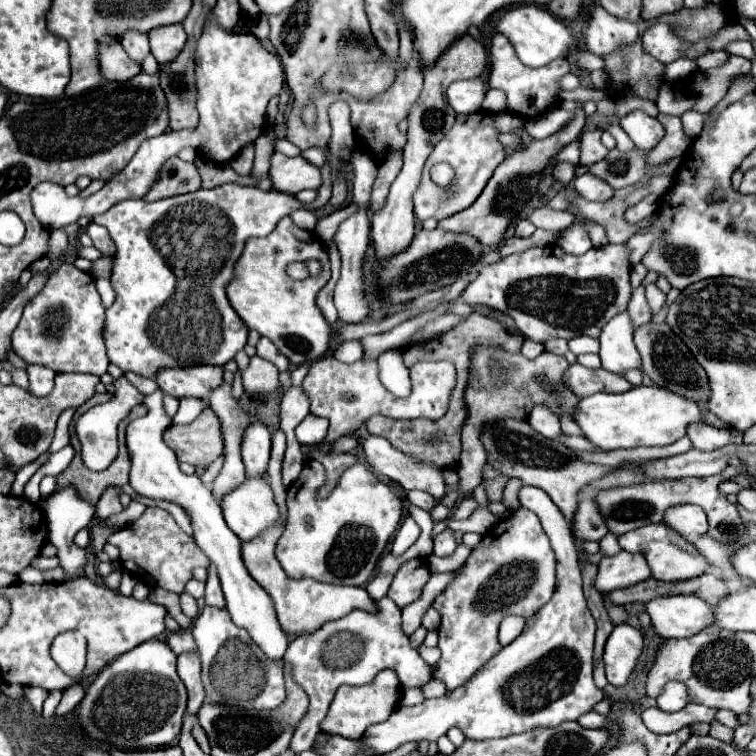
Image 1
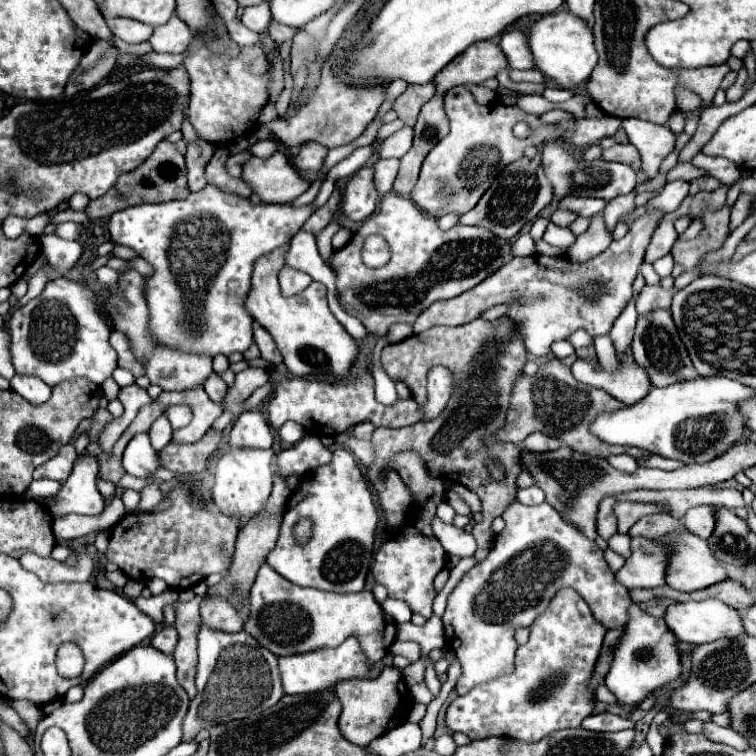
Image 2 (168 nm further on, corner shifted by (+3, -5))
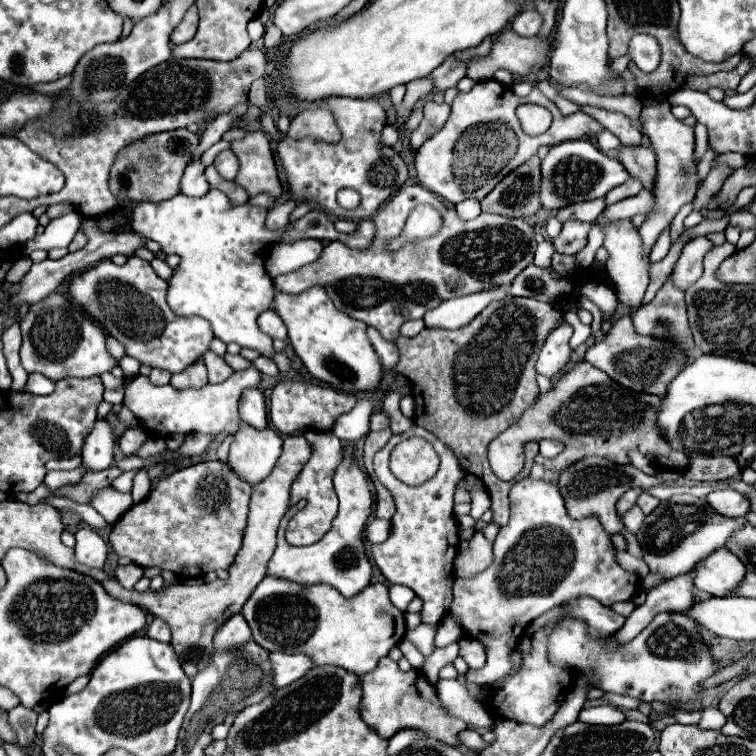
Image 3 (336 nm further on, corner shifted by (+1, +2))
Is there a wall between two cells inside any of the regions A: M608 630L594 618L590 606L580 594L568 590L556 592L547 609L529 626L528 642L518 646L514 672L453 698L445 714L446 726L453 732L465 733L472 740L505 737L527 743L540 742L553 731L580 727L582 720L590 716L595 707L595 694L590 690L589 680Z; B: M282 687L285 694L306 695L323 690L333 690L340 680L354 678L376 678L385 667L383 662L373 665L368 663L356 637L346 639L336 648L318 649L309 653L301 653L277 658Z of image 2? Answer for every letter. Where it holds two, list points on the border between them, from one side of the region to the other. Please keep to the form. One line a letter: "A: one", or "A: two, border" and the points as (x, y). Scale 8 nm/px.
A: one
B: one

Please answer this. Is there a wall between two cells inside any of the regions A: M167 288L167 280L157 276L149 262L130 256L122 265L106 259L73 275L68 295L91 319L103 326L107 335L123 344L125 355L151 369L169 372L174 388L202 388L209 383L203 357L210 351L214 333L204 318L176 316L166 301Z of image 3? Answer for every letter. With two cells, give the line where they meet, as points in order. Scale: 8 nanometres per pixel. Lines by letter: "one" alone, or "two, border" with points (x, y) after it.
A: two, border (202, 359), (198, 359), (182, 371), (171, 375)

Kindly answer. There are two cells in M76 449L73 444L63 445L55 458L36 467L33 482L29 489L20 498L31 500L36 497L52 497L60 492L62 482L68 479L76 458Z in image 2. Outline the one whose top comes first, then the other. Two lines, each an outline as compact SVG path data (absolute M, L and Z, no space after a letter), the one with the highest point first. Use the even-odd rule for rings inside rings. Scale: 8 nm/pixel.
M73 444L63 445L55 458L36 467L33 474L33 480L53 479L55 481L63 482L65 479L68 479L70 472L74 467L76 458L78 457L76 453Z
M53 479L33 480L29 485L29 489L20 498L23 500L31 500L36 497L52 497L60 492L62 482Z

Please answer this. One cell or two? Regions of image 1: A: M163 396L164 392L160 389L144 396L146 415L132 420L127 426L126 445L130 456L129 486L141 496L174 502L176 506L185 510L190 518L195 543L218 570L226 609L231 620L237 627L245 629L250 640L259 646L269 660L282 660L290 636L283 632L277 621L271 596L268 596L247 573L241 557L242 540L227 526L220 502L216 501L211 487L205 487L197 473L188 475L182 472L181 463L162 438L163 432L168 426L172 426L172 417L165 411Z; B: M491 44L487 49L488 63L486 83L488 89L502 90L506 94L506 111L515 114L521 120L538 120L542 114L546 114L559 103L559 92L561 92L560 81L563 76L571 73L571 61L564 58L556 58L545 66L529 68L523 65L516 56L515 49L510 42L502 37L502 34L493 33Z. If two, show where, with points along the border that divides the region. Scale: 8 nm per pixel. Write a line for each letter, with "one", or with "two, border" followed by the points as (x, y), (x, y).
A: one
B: one

